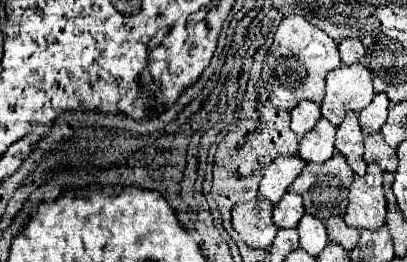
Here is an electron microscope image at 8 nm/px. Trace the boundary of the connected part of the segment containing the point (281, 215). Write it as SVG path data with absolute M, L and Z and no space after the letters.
M286 193L280 203L274 207L274 225L276 227L296 227L300 217L304 215L302 197L294 193Z

